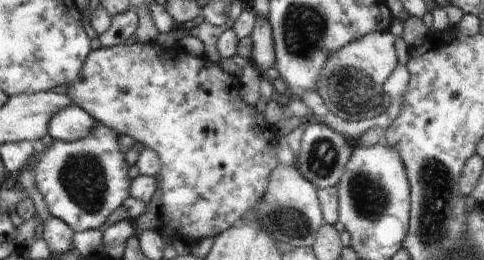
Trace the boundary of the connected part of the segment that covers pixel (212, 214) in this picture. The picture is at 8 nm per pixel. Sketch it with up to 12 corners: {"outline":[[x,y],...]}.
{"outline":[[94,50],[67,88],[161,161],[172,239],[265,195],[278,135],[206,55]]}

